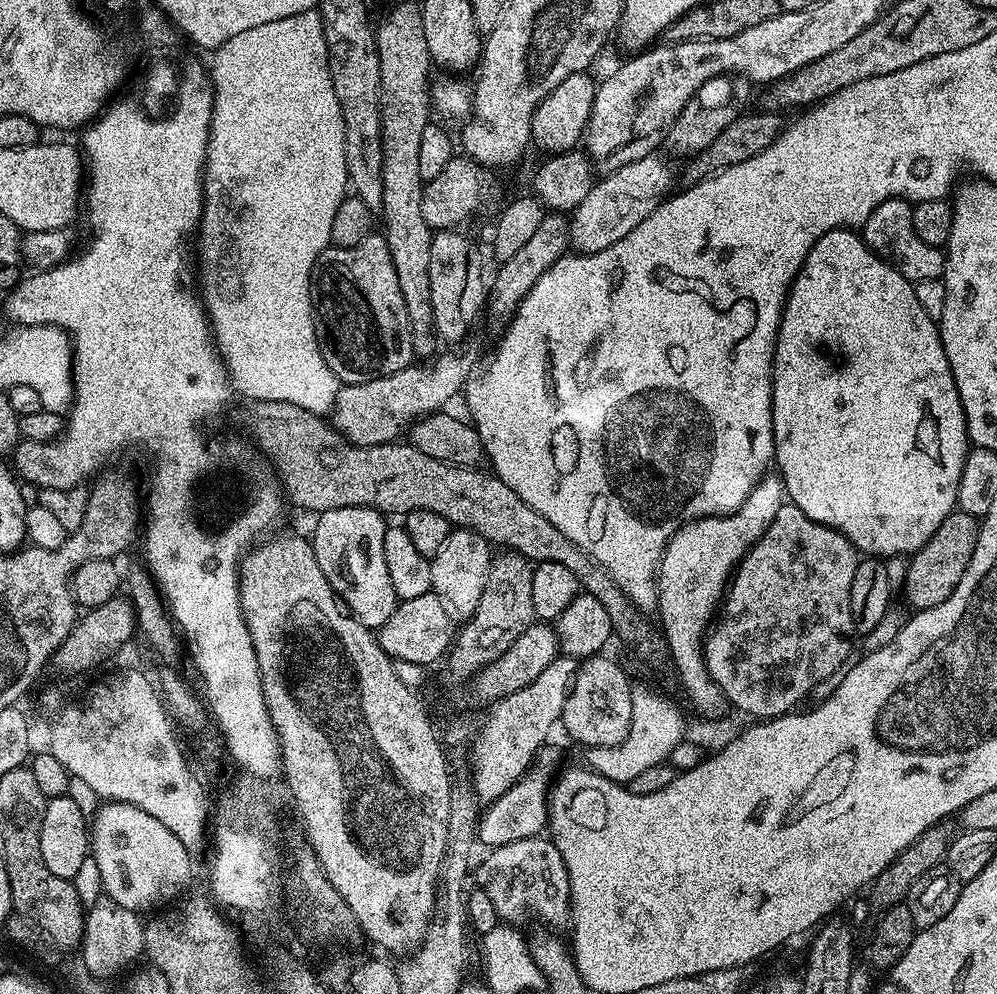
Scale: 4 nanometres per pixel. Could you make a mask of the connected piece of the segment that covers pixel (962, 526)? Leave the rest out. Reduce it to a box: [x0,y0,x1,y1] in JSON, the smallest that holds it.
[902,510,980,612]

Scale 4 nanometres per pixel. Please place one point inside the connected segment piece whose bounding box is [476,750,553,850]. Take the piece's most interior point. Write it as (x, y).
(522, 812)

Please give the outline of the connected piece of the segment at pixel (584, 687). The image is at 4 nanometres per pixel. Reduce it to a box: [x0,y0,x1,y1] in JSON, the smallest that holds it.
[562,654,632,748]

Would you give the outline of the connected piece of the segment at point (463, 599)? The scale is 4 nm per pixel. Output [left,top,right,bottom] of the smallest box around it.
[431,528,494,622]

